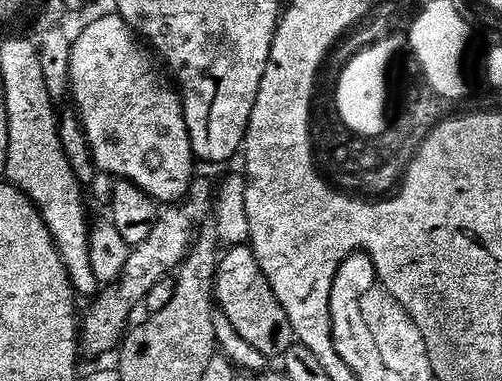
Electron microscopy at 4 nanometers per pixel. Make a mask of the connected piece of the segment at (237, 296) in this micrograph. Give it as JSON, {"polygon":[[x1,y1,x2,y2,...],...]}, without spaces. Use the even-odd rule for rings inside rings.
{"polygon":[[248,244,230,245,220,254,213,295,216,308,227,315,235,332,247,343,251,343,251,347,263,351,266,359,280,359,287,347,295,344,287,311,279,307,279,299,275,299,275,291,271,291,271,283,267,283,267,275,263,275,259,259,255,259]]}

